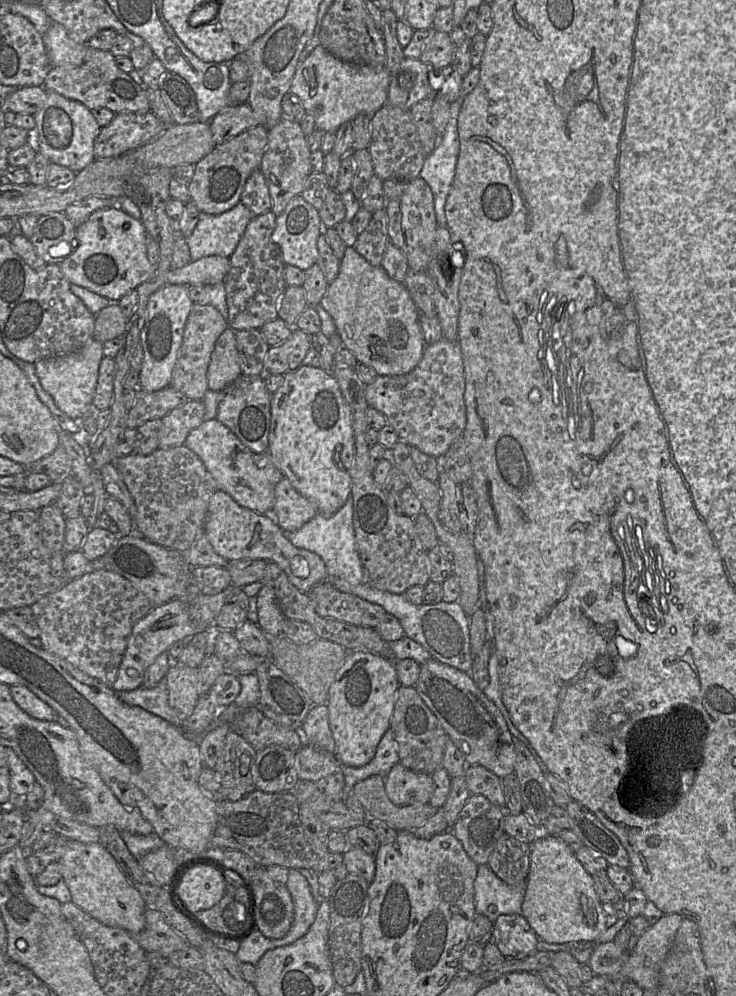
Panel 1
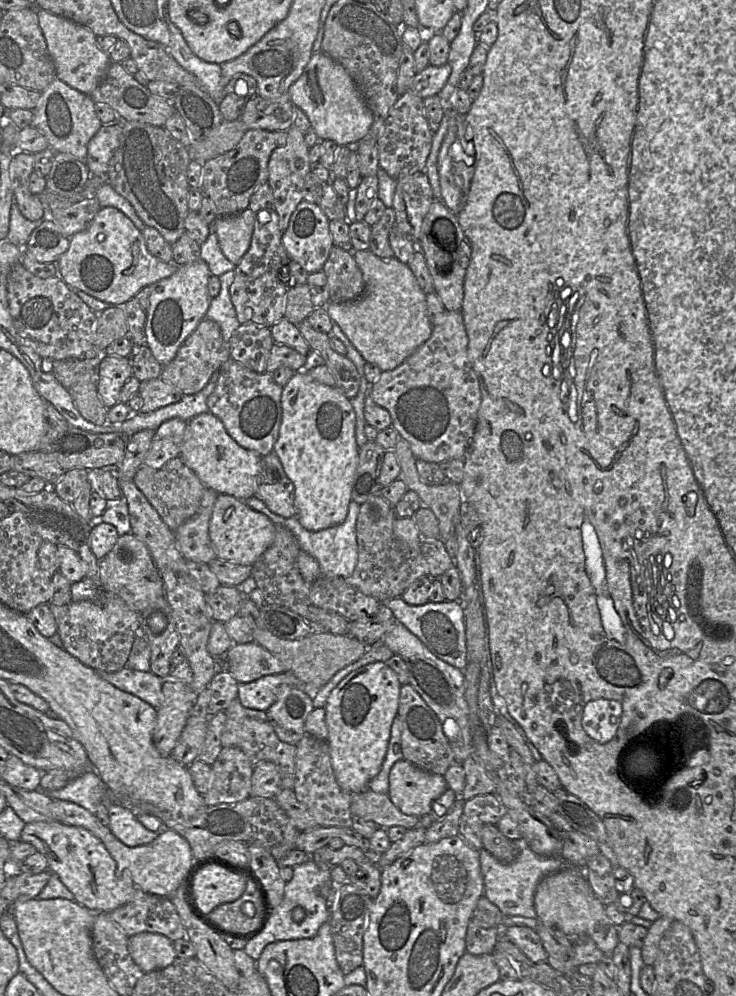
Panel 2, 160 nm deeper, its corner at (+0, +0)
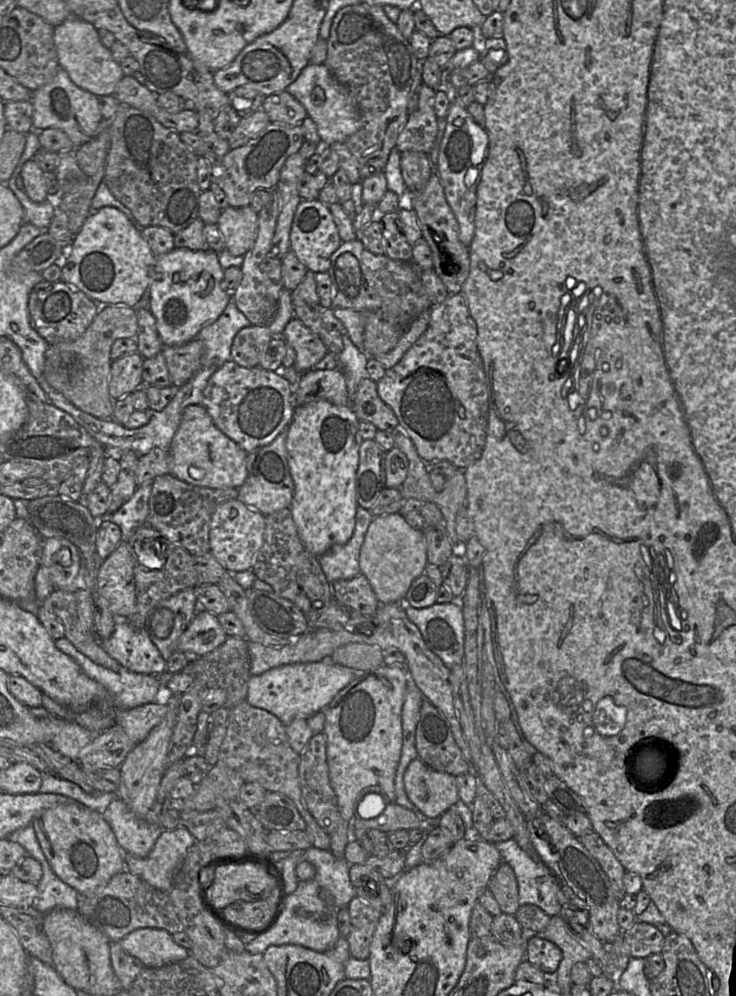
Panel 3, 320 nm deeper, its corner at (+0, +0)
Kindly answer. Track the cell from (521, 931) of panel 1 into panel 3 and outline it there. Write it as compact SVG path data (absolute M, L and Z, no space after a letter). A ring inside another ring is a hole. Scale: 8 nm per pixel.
M538 936L528 939L524 960L527 960L548 976L557 971L561 959L561 949L553 942Z

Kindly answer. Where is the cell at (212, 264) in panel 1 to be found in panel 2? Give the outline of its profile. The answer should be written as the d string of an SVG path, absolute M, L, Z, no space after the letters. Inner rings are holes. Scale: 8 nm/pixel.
M101 207L89 226L70 237L68 250L56 262L57 273L72 289L79 289L101 301L114 306L123 306L146 286L171 276L178 268L172 262L163 262L147 249L141 231L115 207Z

